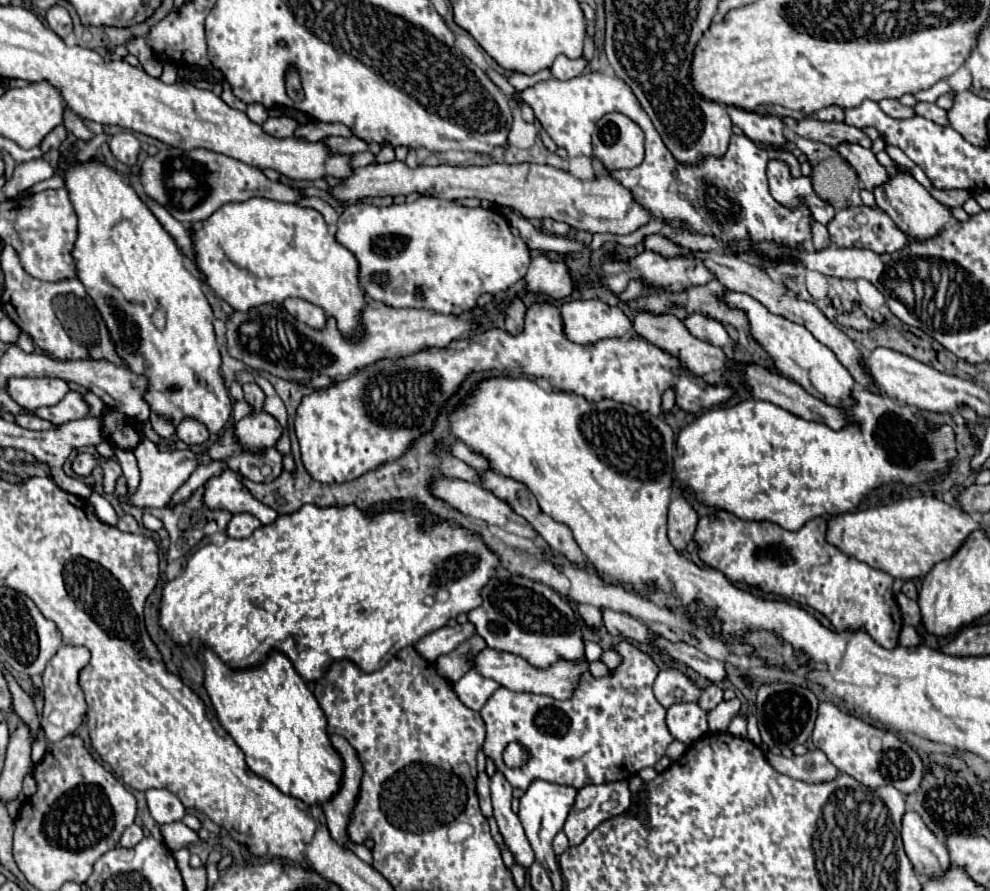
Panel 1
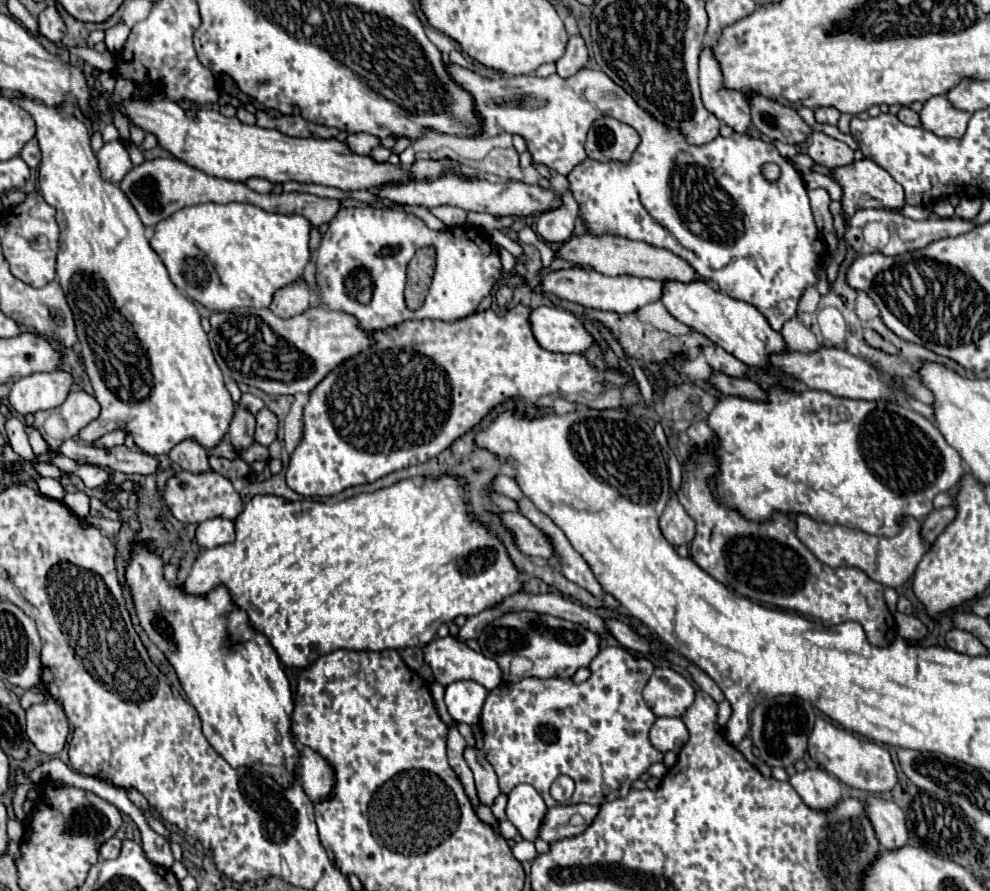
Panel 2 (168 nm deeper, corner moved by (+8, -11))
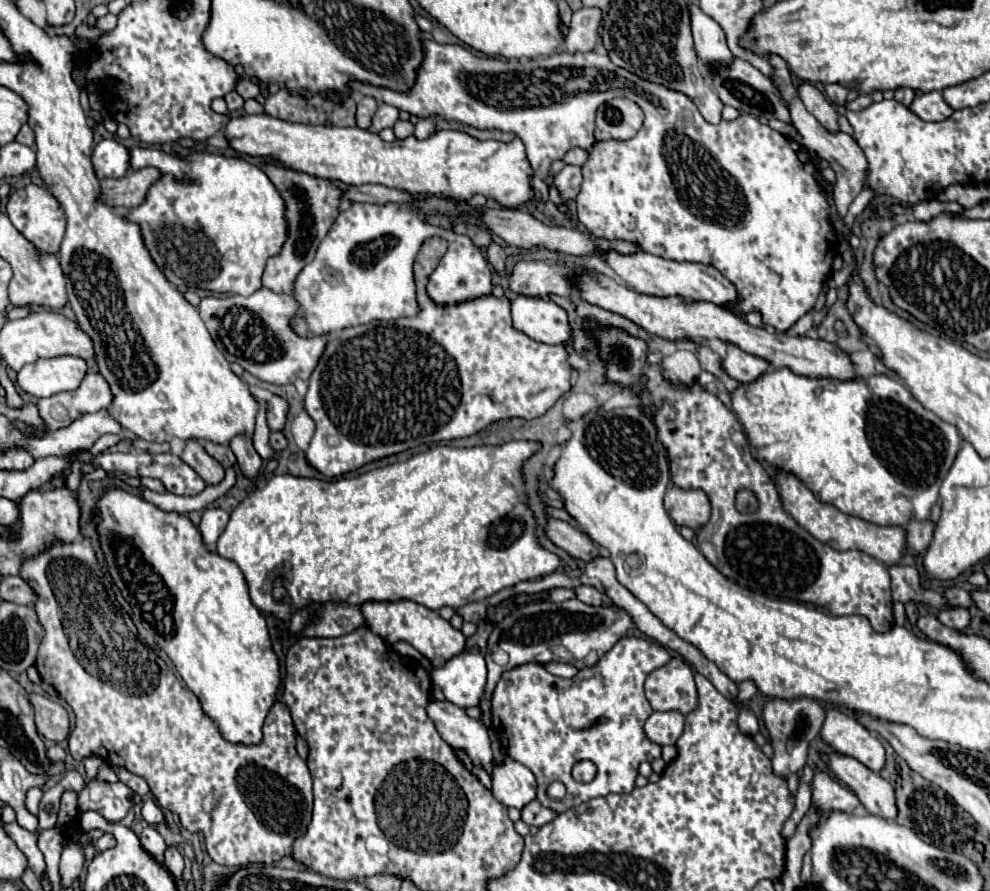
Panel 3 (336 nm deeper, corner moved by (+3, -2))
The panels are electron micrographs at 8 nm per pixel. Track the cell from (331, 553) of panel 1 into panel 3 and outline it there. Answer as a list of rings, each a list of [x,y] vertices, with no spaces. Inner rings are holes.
[[[509,441],[503,445],[481,445],[481,447],[447,447],[447,445],[437,445],[437,447],[429,447],[423,453],[417,453],[413,457],[409,457],[407,461],[399,461],[393,465],[385,465],[385,467],[377,467],[373,471],[367,471],[363,475],[357,477],[341,477],[339,481],[323,481],[323,479],[307,479],[307,477],[295,477],[295,475],[273,475],[267,483],[263,483],[261,487],[257,487],[253,493],[249,493],[239,505],[237,509],[231,513],[231,519],[223,531],[223,535],[217,541],[217,553],[225,559],[231,559],[239,565],[241,573],[245,575],[245,581],[249,585],[249,593],[251,593],[251,601],[267,613],[273,613],[277,619],[287,621],[289,615],[311,603],[311,601],[319,601],[325,603],[313,617],[313,621],[309,623],[309,627],[303,631],[305,637],[339,637],[345,633],[351,633],[353,629],[365,625],[365,619],[359,611],[359,605],[365,601],[399,601],[399,599],[409,599],[415,603],[421,603],[429,609],[441,609],[445,605],[459,609],[467,603],[473,601],[481,601],[491,597],[493,593],[505,589],[505,587],[513,587],[521,581],[527,579],[539,579],[545,577],[549,573],[553,573],[559,565],[561,565],[561,557],[547,551],[545,547],[539,545],[537,541],[537,519],[535,513],[529,509],[527,505],[527,495],[525,495],[525,479],[523,479],[523,463],[541,449],[541,443],[537,441]],[[275,577],[281,577],[283,583],[287,585],[289,597],[283,603],[277,603],[271,595],[273,589],[273,581]],[[337,601],[349,601],[347,607],[337,605]]]

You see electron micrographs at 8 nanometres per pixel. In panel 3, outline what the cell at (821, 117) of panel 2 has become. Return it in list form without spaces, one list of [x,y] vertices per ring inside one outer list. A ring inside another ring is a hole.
[[[827,83],[825,85],[825,95],[829,97],[829,101],[833,101],[835,105],[841,107],[847,99],[847,89],[843,85],[837,85],[837,83]]]

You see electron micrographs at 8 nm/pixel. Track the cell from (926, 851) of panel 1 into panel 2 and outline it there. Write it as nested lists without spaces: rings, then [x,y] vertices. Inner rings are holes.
[[[868,798],[866,812],[882,848],[896,850],[908,844],[908,828],[904,812],[900,812],[900,808],[894,802],[882,798]]]

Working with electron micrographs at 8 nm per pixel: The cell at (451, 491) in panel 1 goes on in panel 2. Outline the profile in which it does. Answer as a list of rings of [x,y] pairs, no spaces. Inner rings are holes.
[[[498,512],[498,516],[502,524],[508,530],[512,530],[514,542],[522,554],[542,556],[544,560],[548,560],[554,554],[548,538],[536,526],[532,526],[524,516],[520,516],[518,512]]]

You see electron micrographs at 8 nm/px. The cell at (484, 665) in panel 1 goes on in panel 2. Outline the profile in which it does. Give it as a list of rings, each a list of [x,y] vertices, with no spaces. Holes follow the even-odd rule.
[[[452,636],[434,638],[424,648],[424,658],[430,664],[430,668],[434,670],[436,682],[440,682],[442,686],[448,686],[450,682],[456,682],[456,680],[476,680],[478,684],[484,684],[484,688],[494,690],[502,684],[502,670],[492,658],[486,658],[484,654],[480,654],[476,650],[470,650],[464,642],[458,642]]]

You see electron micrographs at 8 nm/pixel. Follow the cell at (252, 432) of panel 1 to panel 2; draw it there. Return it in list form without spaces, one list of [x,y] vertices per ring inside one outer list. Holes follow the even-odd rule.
[[[262,408],[258,414],[256,414],[256,432],[254,432],[254,440],[262,446],[270,446],[274,440],[276,440],[276,426],[278,426],[278,420],[276,416],[268,410],[268,408]]]

